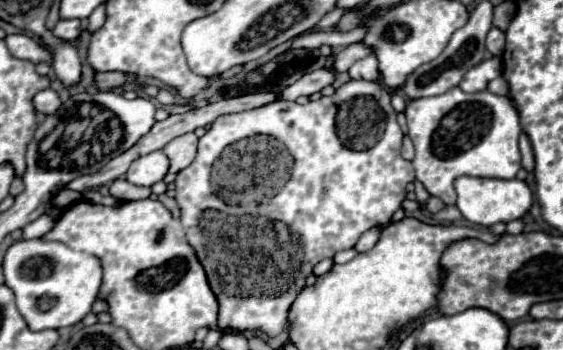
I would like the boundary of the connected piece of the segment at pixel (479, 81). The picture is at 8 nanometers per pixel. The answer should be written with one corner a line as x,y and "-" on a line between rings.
495,56
495,58
483,60
481,64
477,64
475,68
471,68
471,70
467,72
467,76
461,80
459,88
461,88
463,92
481,92
481,90
487,88
487,84
489,84
493,78
501,76
501,72
503,72
503,62
501,62
501,58

